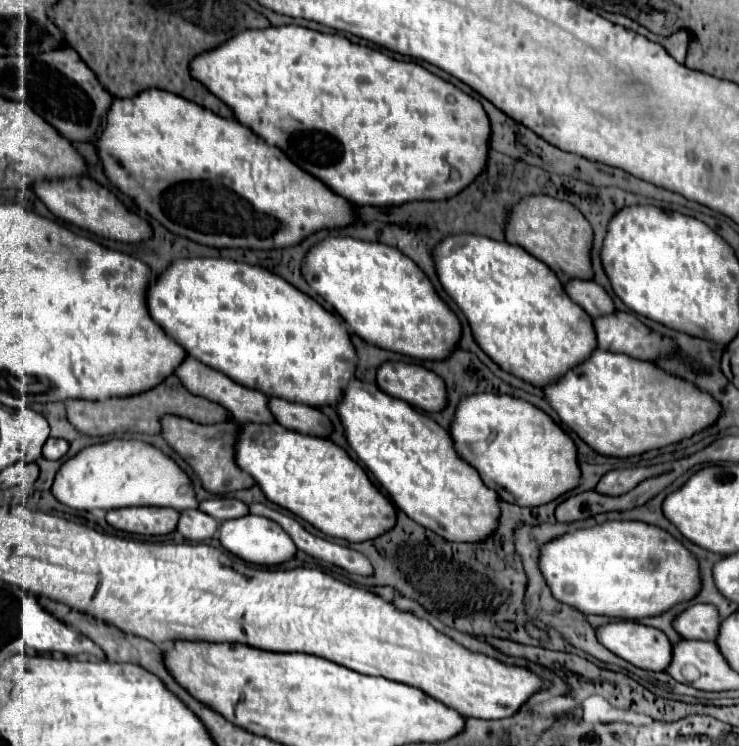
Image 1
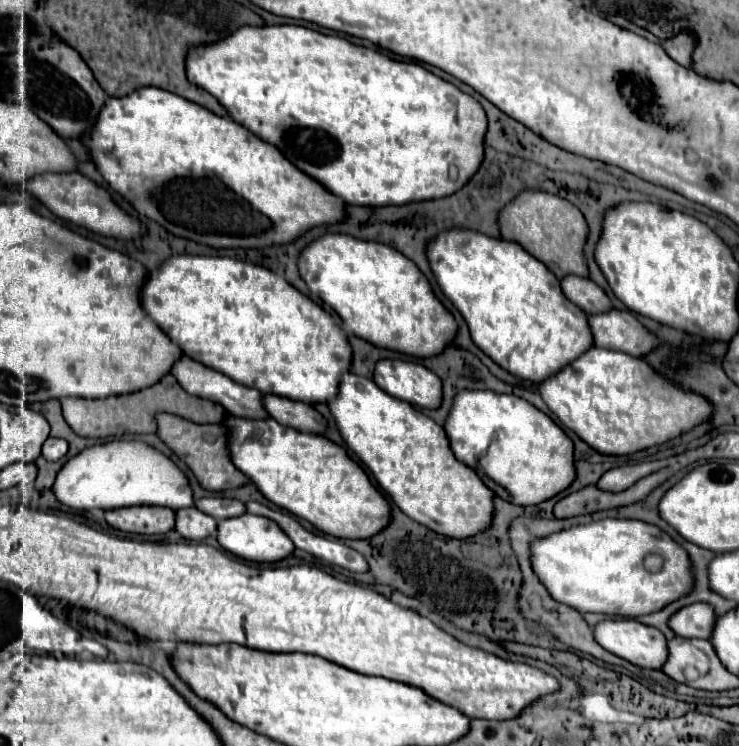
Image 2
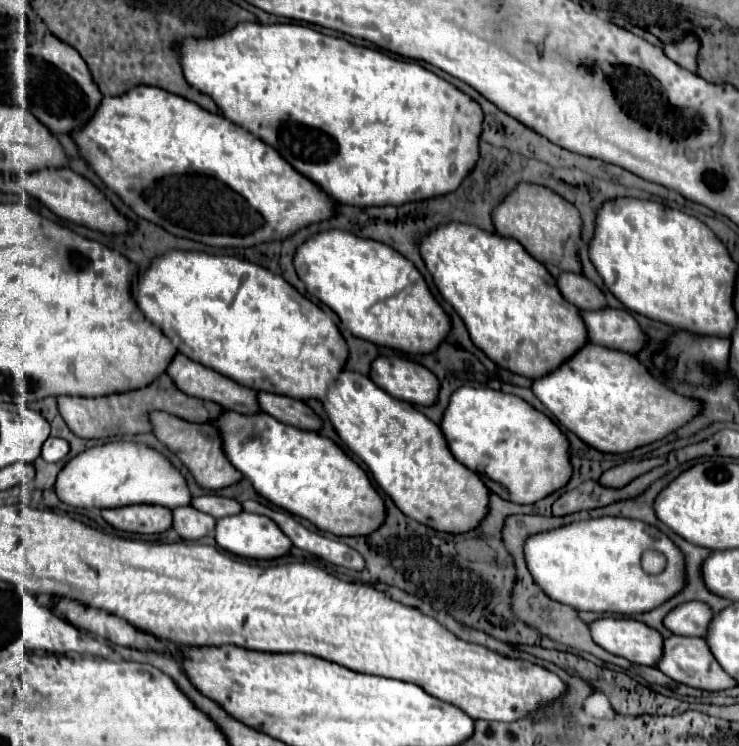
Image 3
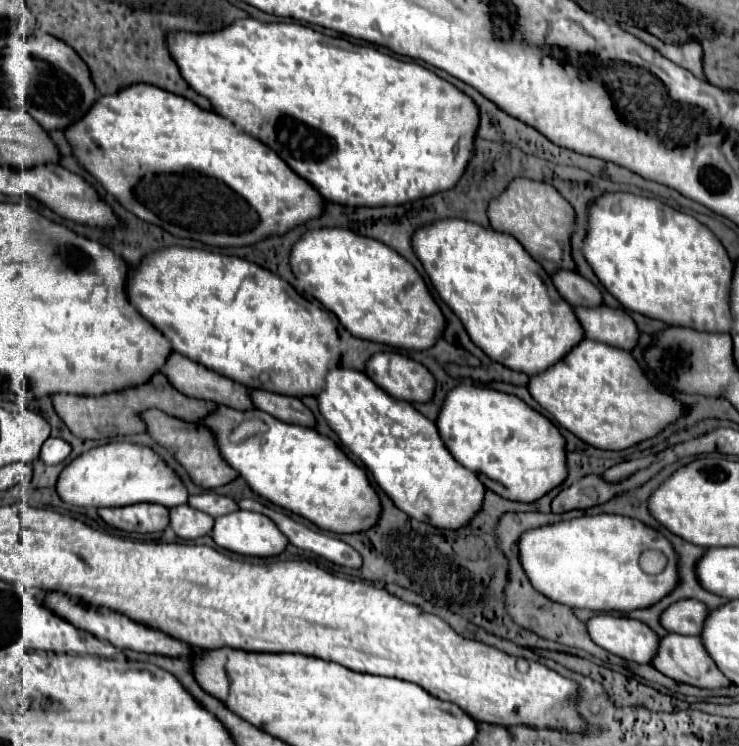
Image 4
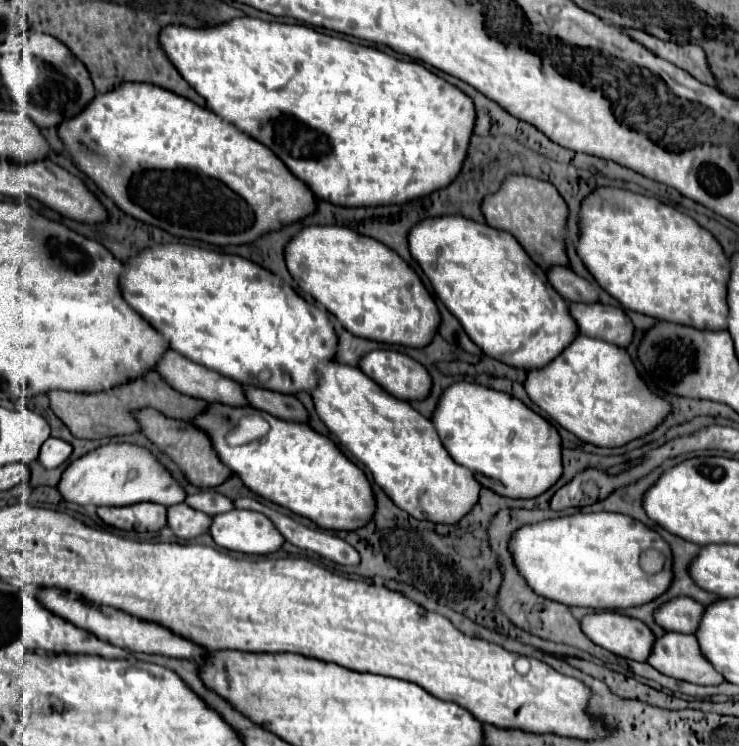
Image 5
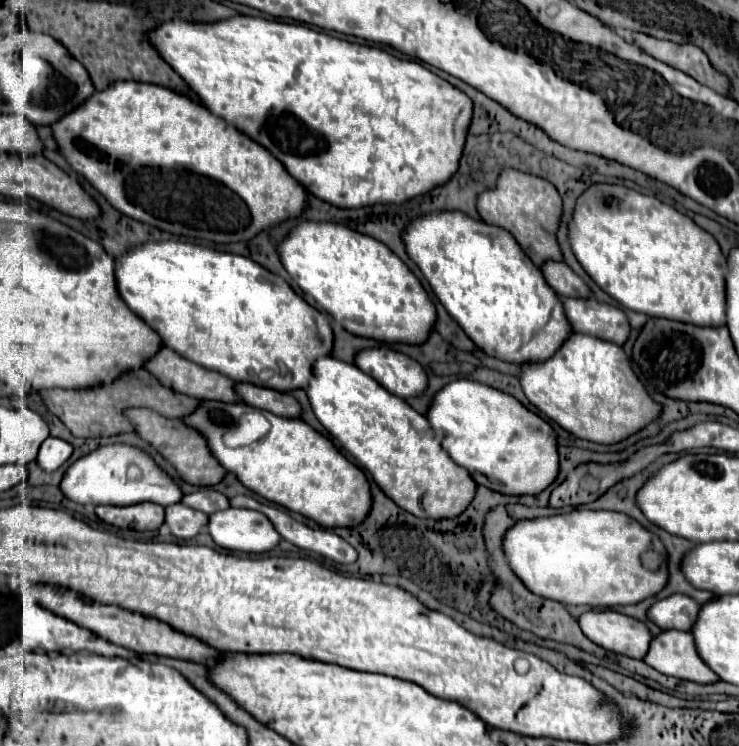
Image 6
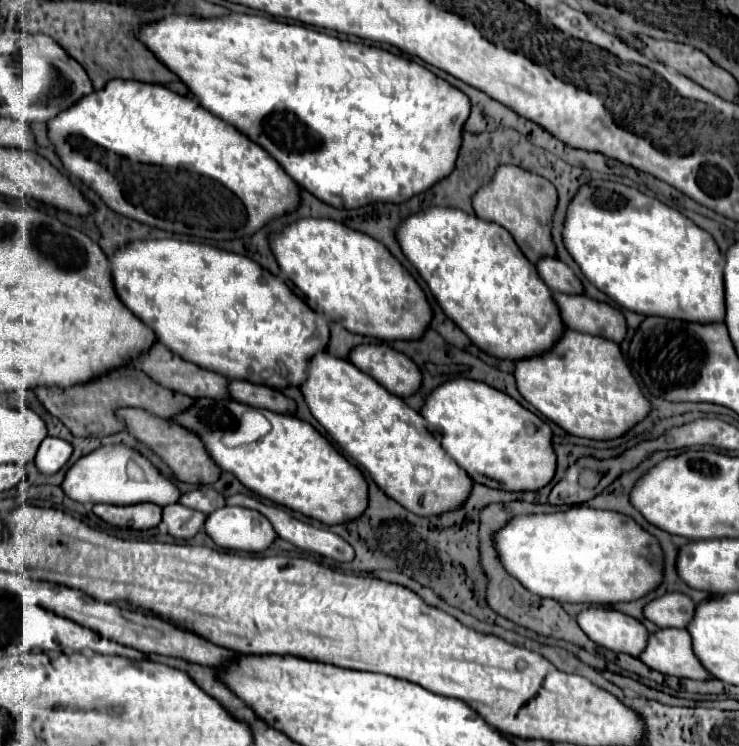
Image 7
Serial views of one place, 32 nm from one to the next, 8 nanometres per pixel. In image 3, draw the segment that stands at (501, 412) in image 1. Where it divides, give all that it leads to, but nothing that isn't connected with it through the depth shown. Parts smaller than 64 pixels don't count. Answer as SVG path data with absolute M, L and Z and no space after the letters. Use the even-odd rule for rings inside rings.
M464 386L452 394L440 426L454 458L462 462L466 468L478 472L488 490L508 502L536 504L538 500L564 488L572 478L568 438L546 414L542 414L540 410L536 410L534 406L530 406L514 394L504 394L490 388Z

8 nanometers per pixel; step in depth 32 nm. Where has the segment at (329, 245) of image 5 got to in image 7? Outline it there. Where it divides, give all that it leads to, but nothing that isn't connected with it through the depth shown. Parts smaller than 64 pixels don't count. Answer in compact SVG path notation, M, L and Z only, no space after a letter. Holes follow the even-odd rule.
M302 218L292 226L286 226L282 234L272 236L270 246L280 268L304 292L304 296L314 300L326 318L342 324L352 334L370 336L384 342L418 340L432 322L432 306L420 284L384 244L370 238L368 234L350 230L348 226L334 220Z

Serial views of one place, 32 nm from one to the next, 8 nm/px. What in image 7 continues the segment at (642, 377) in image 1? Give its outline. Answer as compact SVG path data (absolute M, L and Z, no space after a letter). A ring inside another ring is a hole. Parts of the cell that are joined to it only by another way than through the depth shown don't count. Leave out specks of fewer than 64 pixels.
M568 328L548 354L514 364L520 394L538 412L574 436L614 440L632 430L652 410L652 404L632 376L620 346L612 340Z

